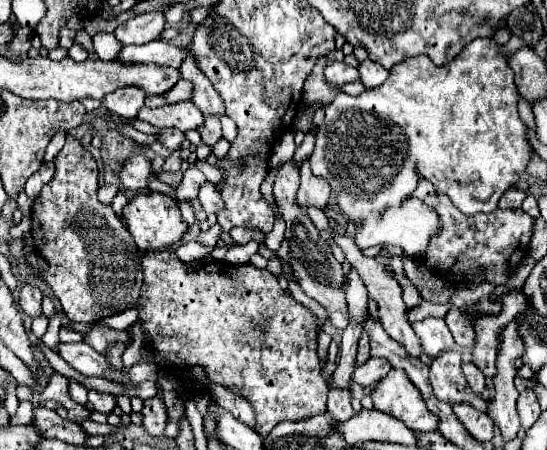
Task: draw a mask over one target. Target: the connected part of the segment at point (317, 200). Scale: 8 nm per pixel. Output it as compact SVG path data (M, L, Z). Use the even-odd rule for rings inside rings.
M304 160L302 162L302 182L298 188L298 196L296 202L300 208L318 208L324 210L328 206L328 198L330 198L330 186L324 178L318 178L312 174L310 170L310 162Z

